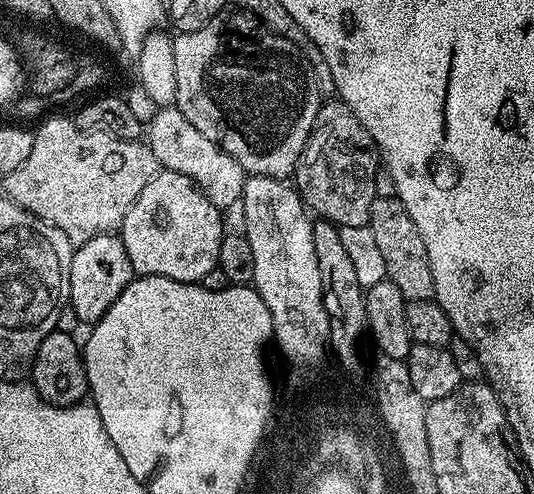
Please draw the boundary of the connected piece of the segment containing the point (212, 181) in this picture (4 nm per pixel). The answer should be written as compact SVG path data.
M174 106L157 107L154 118L146 126L146 143L161 169L190 178L214 207L223 210L230 206L230 202L242 199L246 179L244 167L210 142L202 130L194 130L194 126L190 126L190 122L186 122L184 115Z

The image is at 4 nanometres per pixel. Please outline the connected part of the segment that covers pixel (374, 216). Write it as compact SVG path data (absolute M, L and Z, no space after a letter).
M377 196L370 206L370 218L367 223L374 230L374 239L378 251L386 261L386 277L402 290L405 301L430 300L435 297L434 274L430 274L430 258L426 258L426 242L422 242L422 234L418 234L418 226L414 226L414 218L406 214L406 206L395 196L382 198Z

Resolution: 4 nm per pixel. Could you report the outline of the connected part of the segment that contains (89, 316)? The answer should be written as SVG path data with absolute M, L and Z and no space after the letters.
M116 234L95 236L73 251L68 300L74 306L78 318L85 325L91 326L103 318L110 306L114 306L118 294L128 291L128 283L133 279L130 254L126 254L123 239Z

